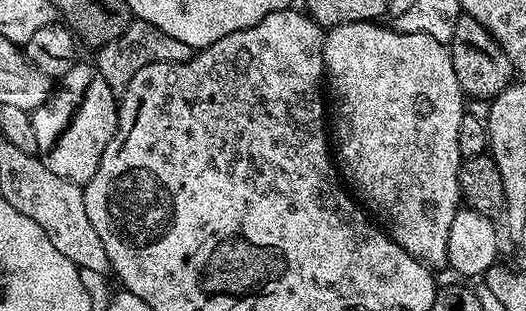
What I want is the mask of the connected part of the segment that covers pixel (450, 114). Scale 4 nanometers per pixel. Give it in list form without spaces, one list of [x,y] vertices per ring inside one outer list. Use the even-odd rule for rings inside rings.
[[[354,21],[344,25],[334,25],[326,30],[323,39],[323,67],[325,81],[329,86],[330,100],[331,97],[335,100],[335,114],[330,114],[329,117],[329,125],[333,130],[333,157],[348,190],[362,202],[368,214],[378,218],[387,236],[392,237],[405,251],[409,251],[409,255],[413,255],[413,259],[417,259],[422,265],[443,267],[447,265],[449,227],[453,223],[453,215],[461,208],[459,195],[461,158],[457,151],[457,127],[461,127],[461,119],[465,112],[465,95],[457,83],[457,71],[453,71],[451,54],[444,42],[420,33],[398,33],[394,27],[387,26],[386,29],[379,24],[383,23]]]

